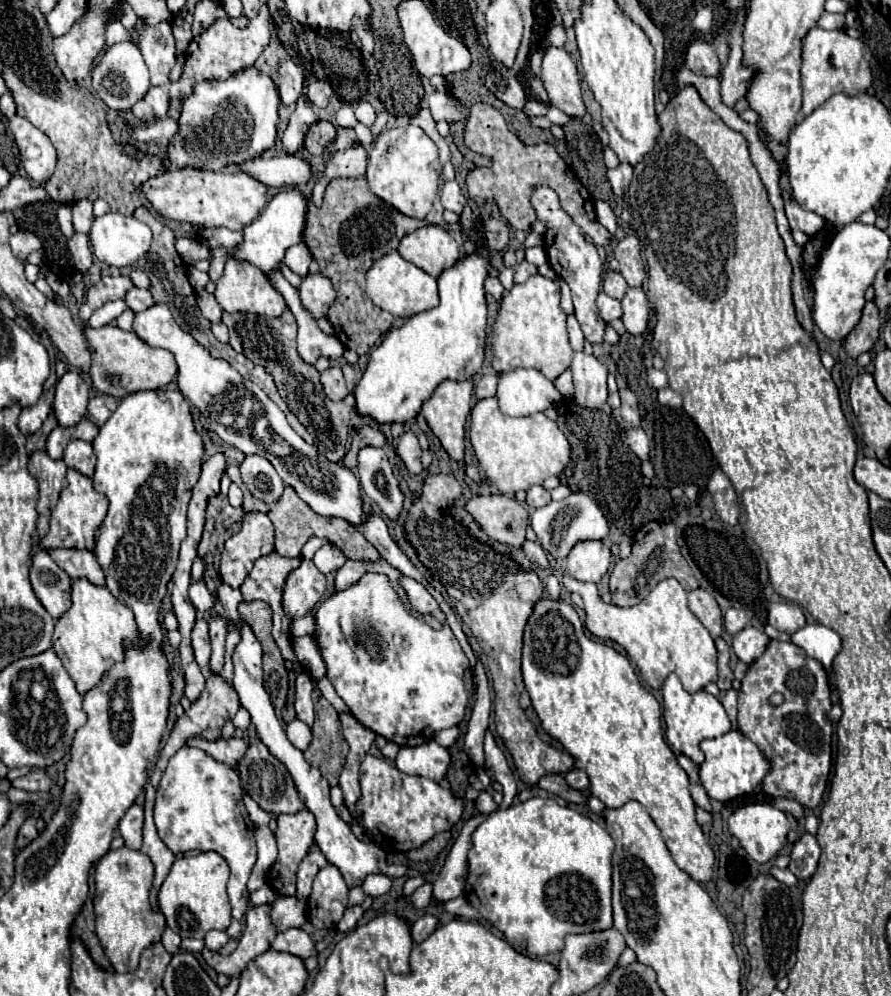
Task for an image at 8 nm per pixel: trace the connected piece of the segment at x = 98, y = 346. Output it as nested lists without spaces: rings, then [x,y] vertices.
[[[85,327],[85,335],[89,339],[93,351],[93,365],[91,365],[91,381],[97,391],[113,397],[125,397],[135,391],[145,389],[161,389],[175,381],[175,357],[167,353],[167,349],[147,345],[135,331],[123,331],[119,327],[101,327],[89,329]]]

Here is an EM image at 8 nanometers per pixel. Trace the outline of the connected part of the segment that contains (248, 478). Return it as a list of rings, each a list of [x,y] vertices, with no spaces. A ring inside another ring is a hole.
[[[247,455],[245,461],[241,463],[241,479],[251,491],[253,497],[265,501],[265,503],[275,503],[283,495],[285,483],[273,469],[273,465],[261,457],[261,455]]]

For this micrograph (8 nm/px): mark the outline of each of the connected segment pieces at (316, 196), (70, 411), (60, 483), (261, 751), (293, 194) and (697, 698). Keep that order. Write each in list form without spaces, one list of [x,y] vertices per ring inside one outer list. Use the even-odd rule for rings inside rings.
[[[353,145],[345,151],[337,151],[325,171],[321,173],[321,177],[315,181],[315,187],[313,187],[313,203],[315,205],[321,205],[321,199],[323,199],[323,191],[327,187],[327,183],[333,179],[333,177],[349,177],[347,171],[351,171],[351,177],[363,177],[365,175],[365,167],[367,167],[367,151],[363,145]]]
[[[67,371],[57,383],[53,413],[59,425],[71,427],[77,425],[79,419],[87,413],[89,403],[89,383],[77,371]]]
[[[35,451],[29,457],[29,473],[39,481],[37,531],[39,531],[39,537],[43,537],[49,529],[49,517],[59,499],[59,491],[67,485],[67,479],[65,479],[67,465],[61,459],[55,461],[47,457],[45,451]]]
[[[255,739],[253,743],[249,743],[245,755],[241,757],[241,761],[237,761],[237,771],[241,777],[241,787],[243,791],[257,801],[257,805],[273,815],[283,815],[283,813],[295,813],[299,811],[299,807],[303,807],[303,799],[299,797],[299,791],[295,789],[295,783],[291,781],[291,775],[287,773],[287,769],[283,769],[281,761],[275,761],[275,757],[271,757],[271,751],[259,741]]]
[[[297,185],[281,189],[269,201],[269,205],[265,207],[265,211],[251,225],[247,225],[243,229],[243,239],[233,249],[233,257],[239,259],[239,261],[247,261],[247,263],[263,269],[263,273],[277,271],[279,263],[285,257],[285,251],[291,245],[303,243],[303,225],[305,225],[307,209],[309,209],[309,195],[303,193]]]
[[[669,675],[665,679],[661,688],[663,697],[663,721],[665,723],[665,736],[669,745],[673,749],[677,749],[679,753],[687,755],[693,763],[701,765],[705,761],[699,743],[703,739],[713,739],[713,737],[721,737],[723,733],[731,731],[731,723],[729,717],[723,709],[723,705],[719,703],[719,699],[715,699],[713,695],[705,693],[705,691],[697,691],[697,693],[687,693],[681,687],[681,681],[677,679],[677,675]]]

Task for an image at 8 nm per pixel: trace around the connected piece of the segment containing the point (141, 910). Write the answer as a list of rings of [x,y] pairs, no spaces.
[[[113,849],[95,867],[95,925],[97,937],[117,973],[131,973],[139,967],[143,949],[161,941],[165,929],[165,917],[161,911],[153,911],[149,903],[149,891],[153,883],[155,867],[143,851]]]

